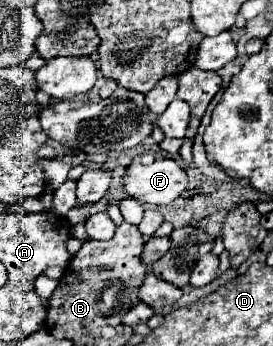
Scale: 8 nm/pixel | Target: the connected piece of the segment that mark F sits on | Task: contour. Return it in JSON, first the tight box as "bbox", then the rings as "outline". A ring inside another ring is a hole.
{"bbox":[125,151,187,204],"outline":[[[146,151],[127,166],[125,192],[145,204],[171,204],[187,188],[187,172],[173,160]]]}

